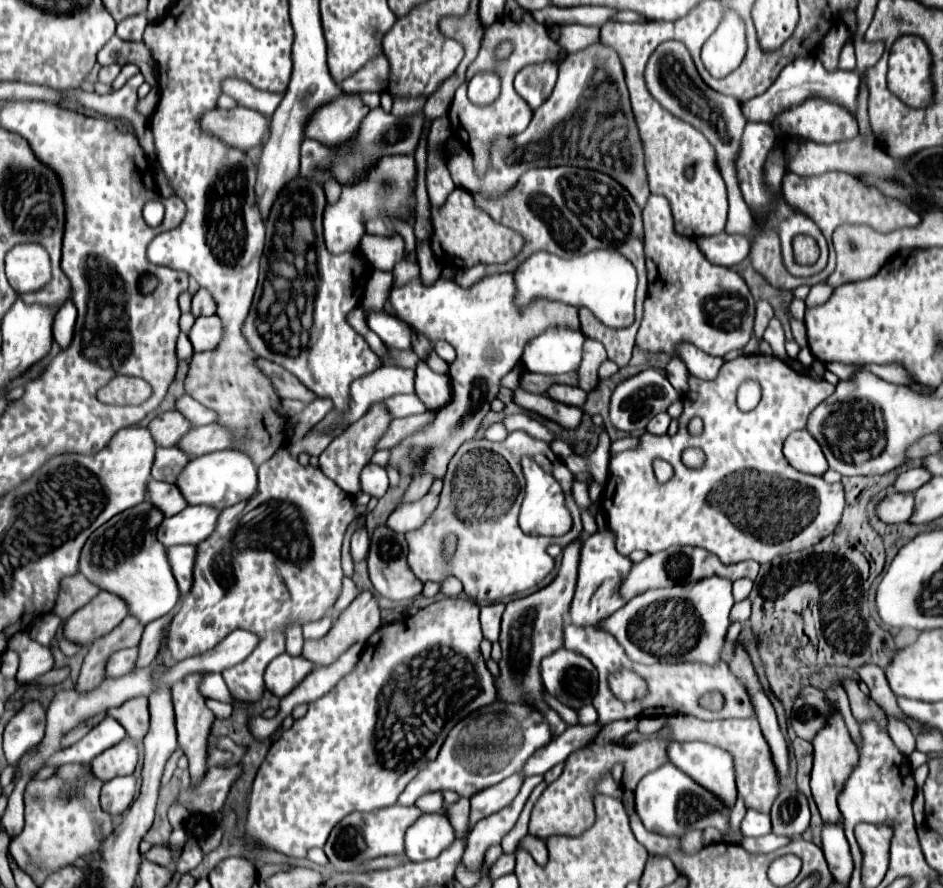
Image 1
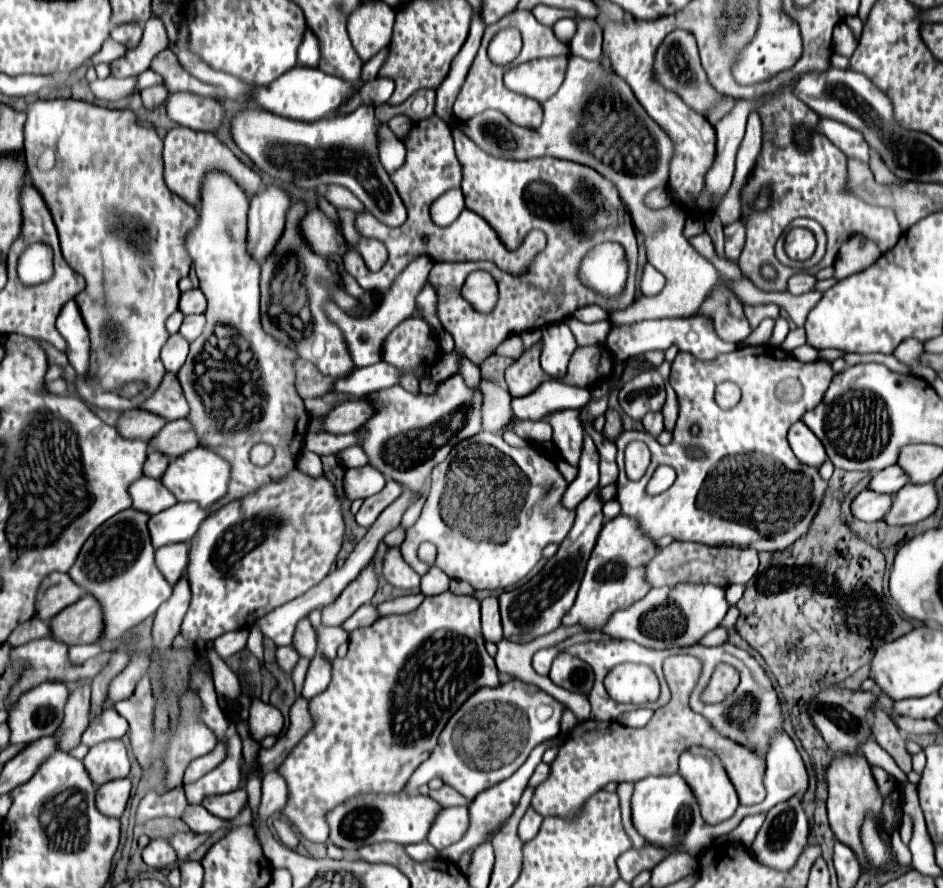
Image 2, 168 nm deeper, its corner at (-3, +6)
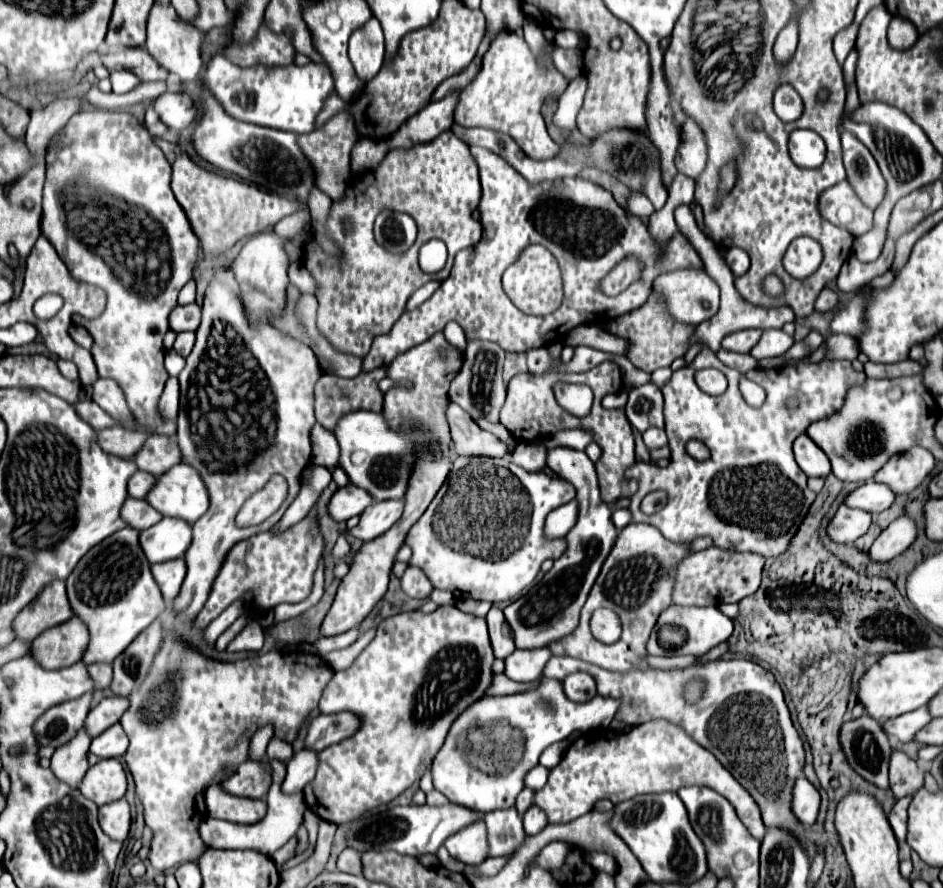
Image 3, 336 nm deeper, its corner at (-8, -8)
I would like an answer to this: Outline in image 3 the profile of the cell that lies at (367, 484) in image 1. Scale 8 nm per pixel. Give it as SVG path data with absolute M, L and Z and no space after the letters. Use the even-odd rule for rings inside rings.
M348 484L334 492L334 496L328 502L328 514L338 522L346 522L352 516L360 516L370 504L372 496L366 490Z

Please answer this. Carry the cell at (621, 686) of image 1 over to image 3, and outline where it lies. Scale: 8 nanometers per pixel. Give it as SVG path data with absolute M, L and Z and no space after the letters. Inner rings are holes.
M544 676L532 690L480 698L456 718L444 746L438 750L432 762L434 788L450 802L482 814L512 808L518 792L524 788L524 774L538 764L544 748L566 740L574 730L608 728L618 708L620 700L608 696L596 696L590 702L576 704L566 698L560 680Z

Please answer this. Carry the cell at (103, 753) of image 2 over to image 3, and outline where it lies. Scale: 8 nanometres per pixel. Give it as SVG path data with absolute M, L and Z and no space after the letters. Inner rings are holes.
M100 760L90 766L78 790L98 806L120 800L126 794L126 772L120 760Z

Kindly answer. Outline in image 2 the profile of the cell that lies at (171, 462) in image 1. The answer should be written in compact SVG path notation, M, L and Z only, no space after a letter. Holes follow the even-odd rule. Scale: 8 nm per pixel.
M153 450L153 452L149 452L147 462L145 462L145 476L161 478L161 476L165 474L167 466L169 466L169 458L167 458L163 452Z

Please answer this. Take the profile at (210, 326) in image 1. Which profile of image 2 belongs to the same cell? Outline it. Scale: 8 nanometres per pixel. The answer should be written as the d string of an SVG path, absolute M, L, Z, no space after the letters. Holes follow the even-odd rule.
M195 314L195 316L185 316L183 324L181 324L181 334L193 342L195 338L199 338L203 334L203 328L205 328L205 316L203 314Z

